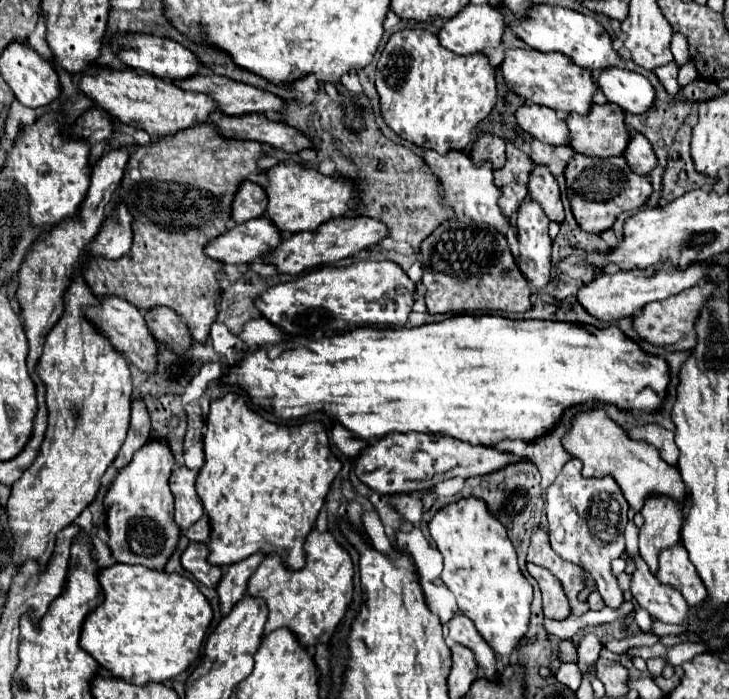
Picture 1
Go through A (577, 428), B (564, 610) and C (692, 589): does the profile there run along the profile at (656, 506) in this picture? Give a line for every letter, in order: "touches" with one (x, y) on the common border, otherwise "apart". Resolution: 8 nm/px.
A: touches (660, 496)
B: apart
C: touches (660, 552)

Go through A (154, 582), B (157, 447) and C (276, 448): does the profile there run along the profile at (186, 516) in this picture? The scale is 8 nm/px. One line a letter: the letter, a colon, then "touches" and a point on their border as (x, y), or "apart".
A: apart
B: touches (173, 500)
C: touches (196, 492)

